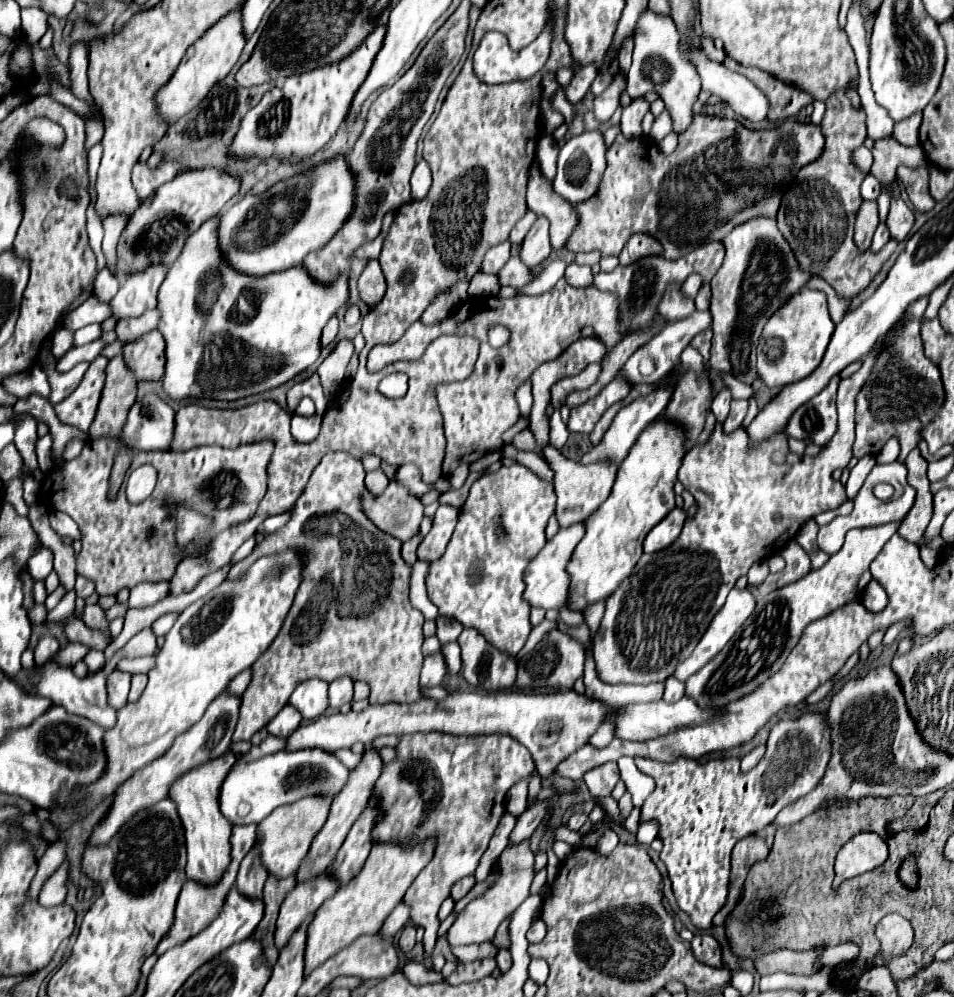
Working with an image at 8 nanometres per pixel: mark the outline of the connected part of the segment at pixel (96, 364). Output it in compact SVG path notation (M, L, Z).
M97 356L89 364L79 386L65 400L55 404L55 412L63 424L77 426L83 432L89 430L89 426L95 418L101 388L105 382L105 366L107 366L107 358Z

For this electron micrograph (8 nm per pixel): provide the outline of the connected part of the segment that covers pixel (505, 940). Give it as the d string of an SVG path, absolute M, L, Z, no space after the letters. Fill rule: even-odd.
M505 920L505 922L499 926L499 930L497 930L495 938L493 938L493 942L495 942L499 948L509 948L509 932L507 932L507 926L509 926L509 920Z

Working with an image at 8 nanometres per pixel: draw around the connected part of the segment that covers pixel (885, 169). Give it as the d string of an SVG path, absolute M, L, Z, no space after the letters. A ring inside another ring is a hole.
M893 136L876 140L871 152L873 154L871 174L885 184L893 182L895 170L899 164L925 164L927 162L923 148L919 144L905 146L905 144L899 144Z

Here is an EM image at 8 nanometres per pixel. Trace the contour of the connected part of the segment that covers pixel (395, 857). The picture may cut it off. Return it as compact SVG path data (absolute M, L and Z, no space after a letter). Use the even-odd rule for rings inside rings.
M427 840L423 844L413 846L403 852L397 844L373 844L371 854L363 866L363 870L343 888L337 890L333 898L323 902L315 912L309 928L307 928L307 946L305 946L305 978L329 960L333 954L347 948L359 936L379 932L385 918L393 912L393 908L401 902L407 888L413 884L417 874L425 868L433 854L433 842Z

